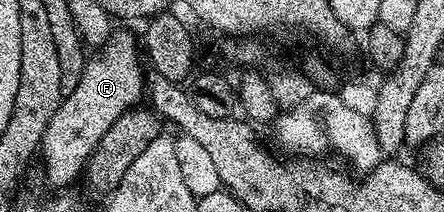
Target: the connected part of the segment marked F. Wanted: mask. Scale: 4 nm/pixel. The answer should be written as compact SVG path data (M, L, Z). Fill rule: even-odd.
M110 31L108 40L100 45L99 52L101 54L94 60L93 57L86 59L79 82L62 99L59 110L55 110L51 122L47 122L47 130L41 139L39 156L45 159L45 176L53 184L69 184L76 176L78 179L103 134L115 126L127 109L138 107L146 95L147 72L139 55L138 37L136 40L129 32Z

